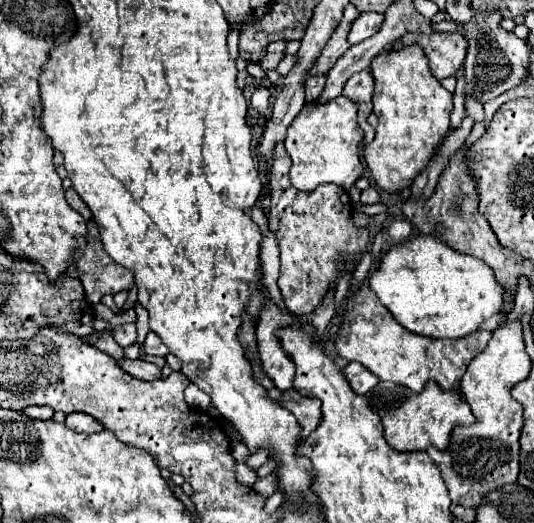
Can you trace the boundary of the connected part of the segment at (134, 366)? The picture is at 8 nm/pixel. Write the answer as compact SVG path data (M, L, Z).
M125 359L125 361L119 361L119 365L131 373L133 377L137 379L145 379L145 381L155 381L155 379L161 379L161 367L155 365L155 363L147 363L147 361L131 361L131 359Z

